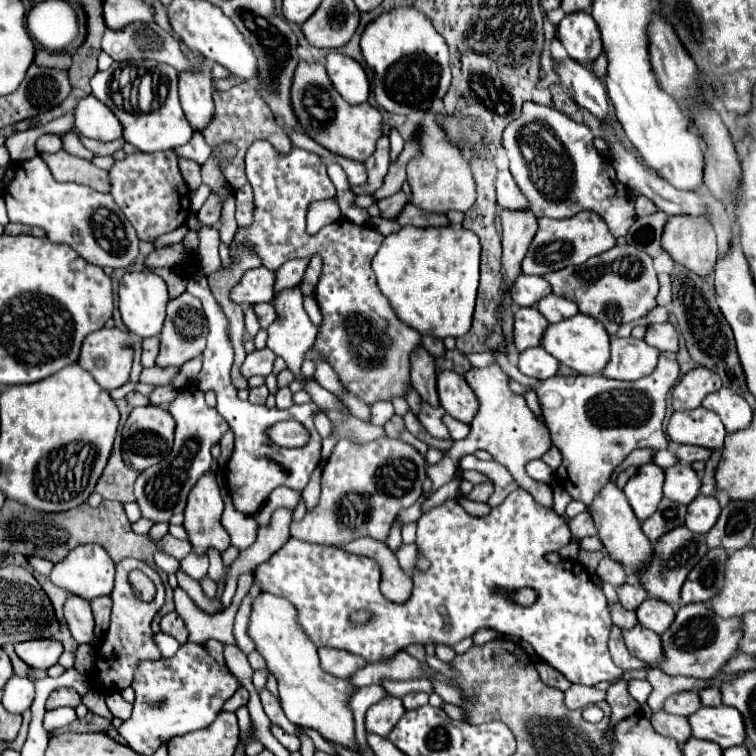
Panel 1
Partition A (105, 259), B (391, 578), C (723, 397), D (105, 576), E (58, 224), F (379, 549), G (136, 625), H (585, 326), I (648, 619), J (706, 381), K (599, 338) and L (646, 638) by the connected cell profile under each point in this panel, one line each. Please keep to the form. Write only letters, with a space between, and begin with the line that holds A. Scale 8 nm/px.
A E
B F
C
D
G
H K
I
J
L

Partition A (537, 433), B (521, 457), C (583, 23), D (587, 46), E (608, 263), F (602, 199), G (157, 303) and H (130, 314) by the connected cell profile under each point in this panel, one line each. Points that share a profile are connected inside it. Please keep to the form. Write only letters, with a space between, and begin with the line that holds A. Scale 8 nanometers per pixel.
A B
C D
E
F
G H

